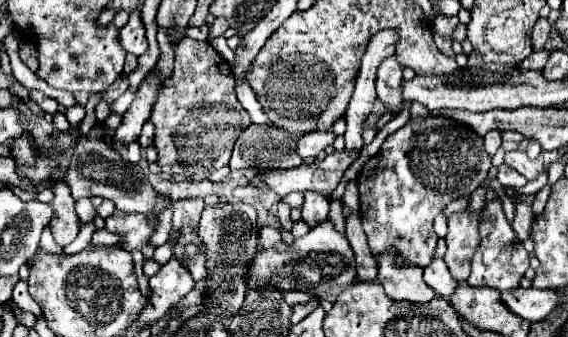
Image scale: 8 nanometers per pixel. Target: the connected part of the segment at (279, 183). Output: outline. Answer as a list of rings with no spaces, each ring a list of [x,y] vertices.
[[[340,149],[328,153],[324,159],[302,163],[300,167],[272,169],[266,171],[264,183],[282,197],[292,191],[318,191],[322,195],[330,195],[338,187],[344,171],[360,157],[360,153],[362,149]]]

